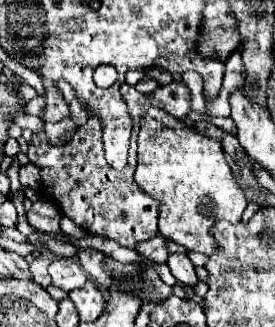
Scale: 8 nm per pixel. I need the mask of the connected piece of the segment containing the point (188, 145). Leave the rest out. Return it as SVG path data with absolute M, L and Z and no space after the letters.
M151 107L141 119L135 181L147 195L163 203L159 233L187 251L205 255L216 252L218 245L212 236L217 235L215 221L229 219L231 223L239 223L247 207L245 193L233 179L221 143L157 107Z

